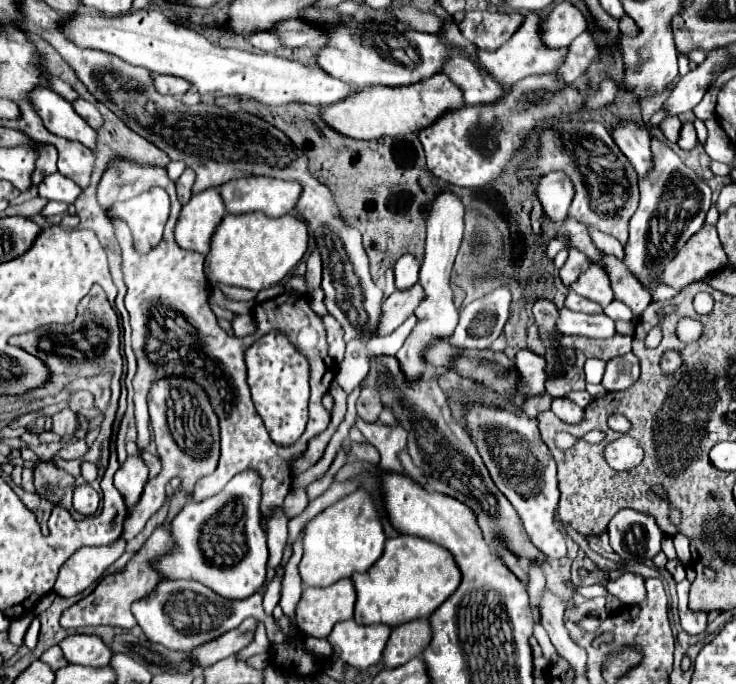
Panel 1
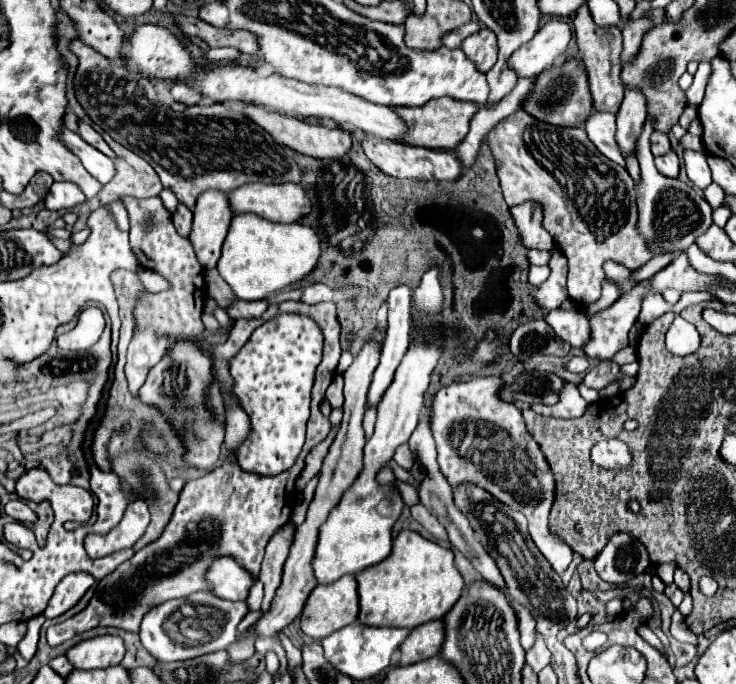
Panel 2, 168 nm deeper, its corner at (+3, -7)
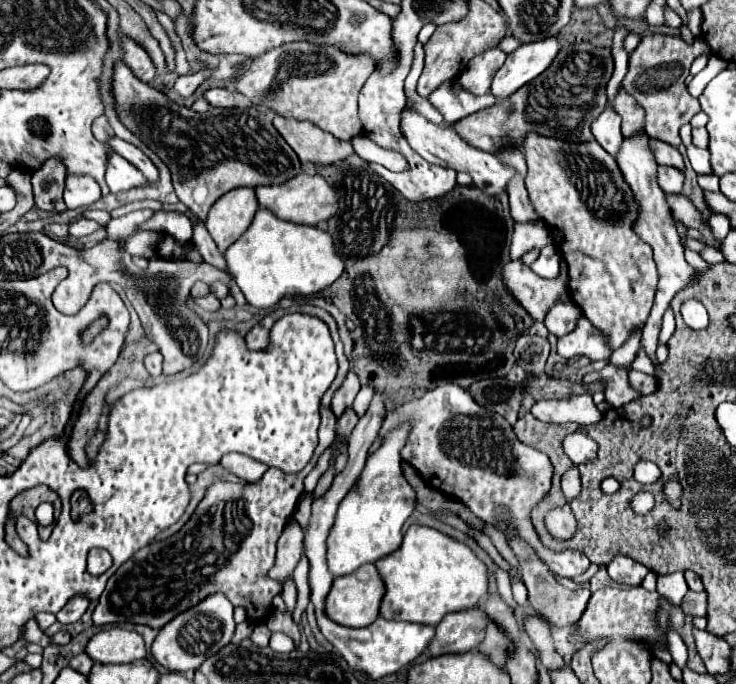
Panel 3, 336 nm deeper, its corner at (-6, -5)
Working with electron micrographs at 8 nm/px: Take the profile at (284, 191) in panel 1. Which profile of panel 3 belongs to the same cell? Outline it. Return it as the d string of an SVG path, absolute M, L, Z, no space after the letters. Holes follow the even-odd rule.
M298 174L294 178L290 178L284 184L278 186L260 186L256 188L256 196L262 208L272 210L278 218L294 222L294 224L308 224L308 226L316 226L320 222L326 222L334 216L334 210L338 210L338 198L336 198L336 190L320 176L308 176L308 174Z

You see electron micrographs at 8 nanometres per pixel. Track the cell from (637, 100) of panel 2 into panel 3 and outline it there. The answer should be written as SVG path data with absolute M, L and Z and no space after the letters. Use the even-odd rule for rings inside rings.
M638 134L634 138L626 138L618 156L616 156L618 168L622 170L622 176L626 178L626 184L630 186L630 192L634 194L634 202L638 202L638 222L634 222L634 232L652 246L654 250L654 262L660 274L660 282L658 282L658 290L656 290L656 300L650 312L650 318L642 330L642 338L640 344L646 352L646 356L652 360L654 368L658 368L658 360L656 360L656 348L658 348L658 334L660 334L660 326L662 326L662 316L670 304L670 300L674 298L674 294L678 290L682 290L690 280L694 280L694 268L684 260L684 248L680 244L680 238L676 234L676 222L674 218L670 218L670 206L666 206L666 198L662 194L662 190L656 184L656 162L654 156L648 150L648 136L646 134Z

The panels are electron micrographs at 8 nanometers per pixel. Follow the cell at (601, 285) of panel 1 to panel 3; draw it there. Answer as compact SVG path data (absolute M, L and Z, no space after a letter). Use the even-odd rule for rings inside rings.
M528 134L524 142L524 156L528 164L526 188L530 200L536 212L546 220L554 246L558 246L558 252L568 264L570 298L594 324L594 328L600 330L600 334L610 342L612 350L618 350L636 328L646 324L658 284L658 270L652 258L652 248L630 228L638 216L632 192L626 186L614 158L598 142L574 144Z

